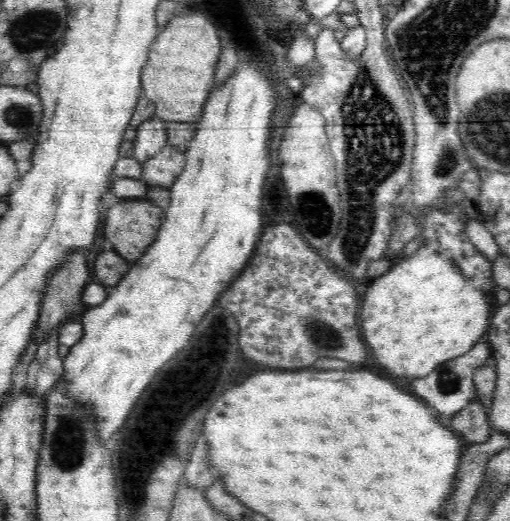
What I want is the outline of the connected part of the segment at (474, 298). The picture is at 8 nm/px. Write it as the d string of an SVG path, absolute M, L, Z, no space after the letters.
M423 245L423 248L417 249L417 252L414 254L403 257L396 264L393 264L392 267L380 277L373 279L370 284L368 291L364 295L362 306L359 310L359 320L360 320L360 331L363 332L362 337L365 336L364 342L371 350L368 350L371 360L371 368L375 368L373 364L379 364L381 368L385 366L387 372L391 372L393 376L409 376L409 378L423 378L424 376L429 376L437 364L445 362L445 360L451 360L455 356L463 356L467 354L477 342L485 341L485 337L488 334L490 328L491 320L491 307L489 307L489 295L485 295L479 287L475 287L467 276L463 275L464 272L456 266L451 260L447 260L445 256L440 256L439 251Z

